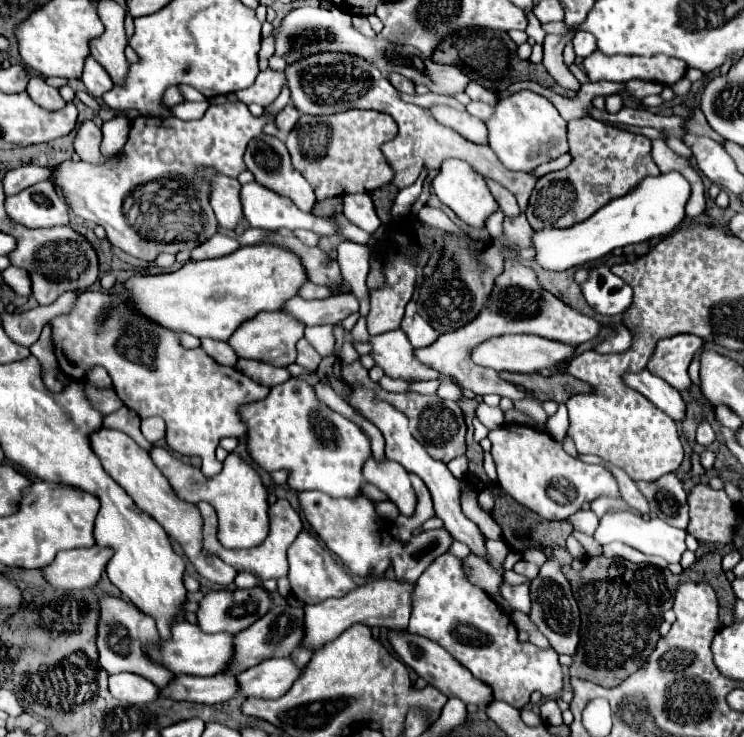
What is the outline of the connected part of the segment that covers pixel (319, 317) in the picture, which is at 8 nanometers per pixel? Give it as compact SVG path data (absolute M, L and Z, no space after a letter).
M352 293L320 299L320 301L306 301L302 297L292 297L286 301L284 309L288 315L304 323L306 327L312 325L338 325L342 319L358 311L358 299Z

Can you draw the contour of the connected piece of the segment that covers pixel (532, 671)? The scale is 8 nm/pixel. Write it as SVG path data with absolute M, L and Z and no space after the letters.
M450 553L436 557L416 581L408 631L444 647L476 679L494 689L494 699L506 701L516 709L528 705L532 691L540 691L544 697L562 691L558 653L552 647L540 649L532 643L520 643L510 617L480 587L468 583L460 559Z

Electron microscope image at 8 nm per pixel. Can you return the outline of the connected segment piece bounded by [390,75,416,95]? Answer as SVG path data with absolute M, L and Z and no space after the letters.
M390 75L390 83L394 83L396 89L406 91L408 95L416 95L416 91L414 91L414 83L410 83L408 79L402 79L402 75Z

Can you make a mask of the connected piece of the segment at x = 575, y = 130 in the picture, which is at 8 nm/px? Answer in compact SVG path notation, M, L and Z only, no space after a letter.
M592 117L570 121L568 133L572 163L562 171L554 171L538 179L530 195L528 209L524 211L532 229L570 227L586 221L596 209L610 203L610 199L622 197L638 187L644 177L660 175L660 169L650 155L650 139L644 135L606 127Z

